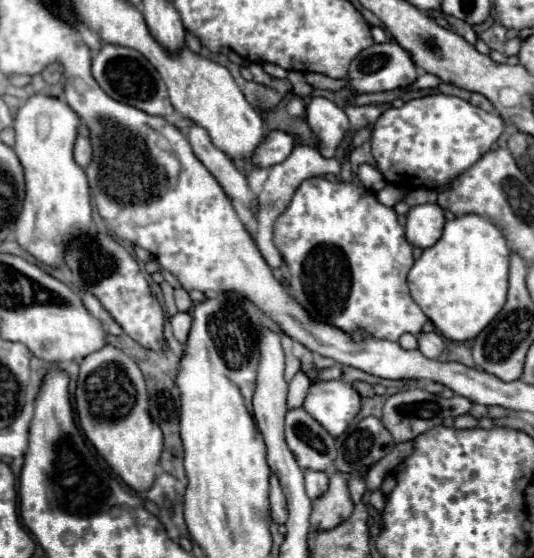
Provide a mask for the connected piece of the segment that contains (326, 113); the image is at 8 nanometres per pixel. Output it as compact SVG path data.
M316 96L308 102L306 122L316 140L316 148L324 158L332 158L336 154L336 148L350 130L344 110L322 96Z

